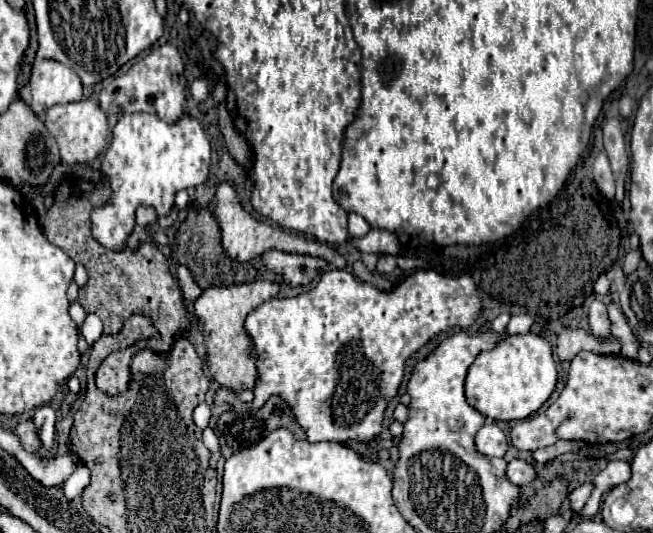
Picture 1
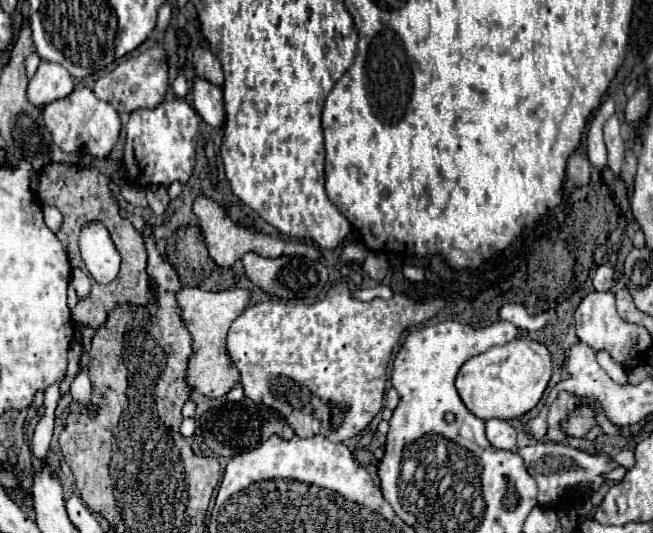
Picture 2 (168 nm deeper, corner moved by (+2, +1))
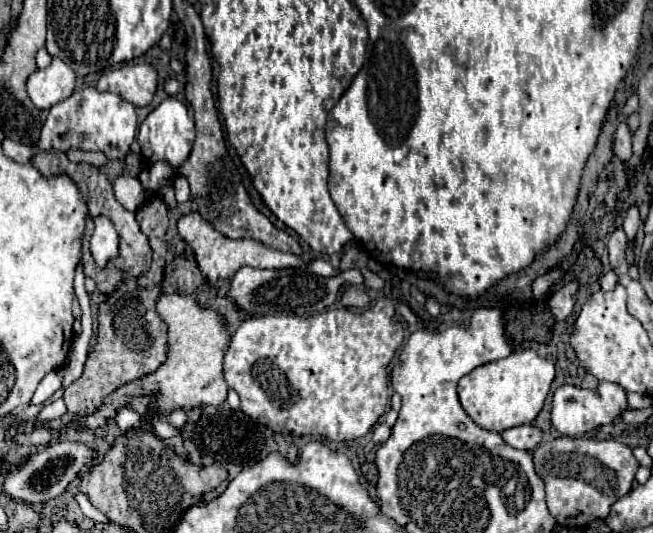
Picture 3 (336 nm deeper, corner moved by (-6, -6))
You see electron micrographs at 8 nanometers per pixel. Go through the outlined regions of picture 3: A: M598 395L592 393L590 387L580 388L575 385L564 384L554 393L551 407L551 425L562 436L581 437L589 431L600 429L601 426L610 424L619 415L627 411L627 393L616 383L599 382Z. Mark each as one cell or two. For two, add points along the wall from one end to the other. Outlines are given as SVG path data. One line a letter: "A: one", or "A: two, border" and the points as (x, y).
A: one

